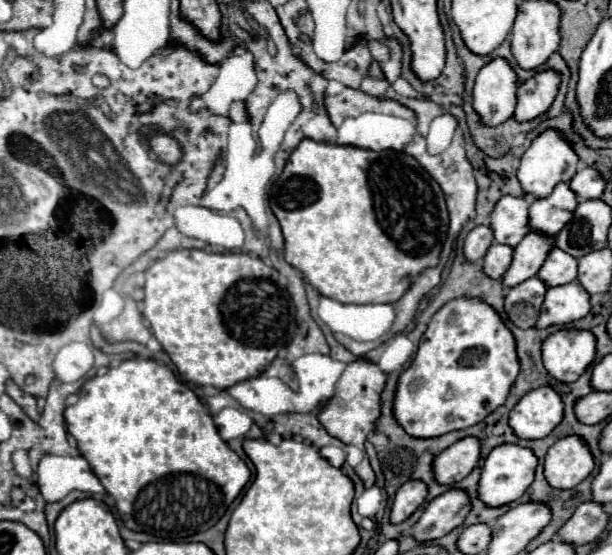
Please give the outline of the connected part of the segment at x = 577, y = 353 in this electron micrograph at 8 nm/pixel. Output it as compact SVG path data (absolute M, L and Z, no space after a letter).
M576 327L560 329L544 341L542 355L552 377L572 383L596 359L596 335Z

